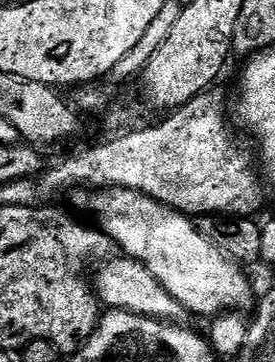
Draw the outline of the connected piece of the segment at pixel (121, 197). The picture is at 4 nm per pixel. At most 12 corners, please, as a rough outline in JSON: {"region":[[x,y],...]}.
{"region":[[96,188],[95,225],[189,315],[244,312],[252,286],[189,215]]}

